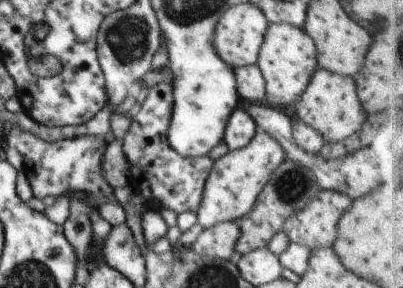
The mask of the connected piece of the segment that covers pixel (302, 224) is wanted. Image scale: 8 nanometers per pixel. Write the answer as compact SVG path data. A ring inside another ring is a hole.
M322 189L301 211L285 221L282 232L291 242L310 250L332 248L337 239L339 219L349 205L351 199L347 195Z

